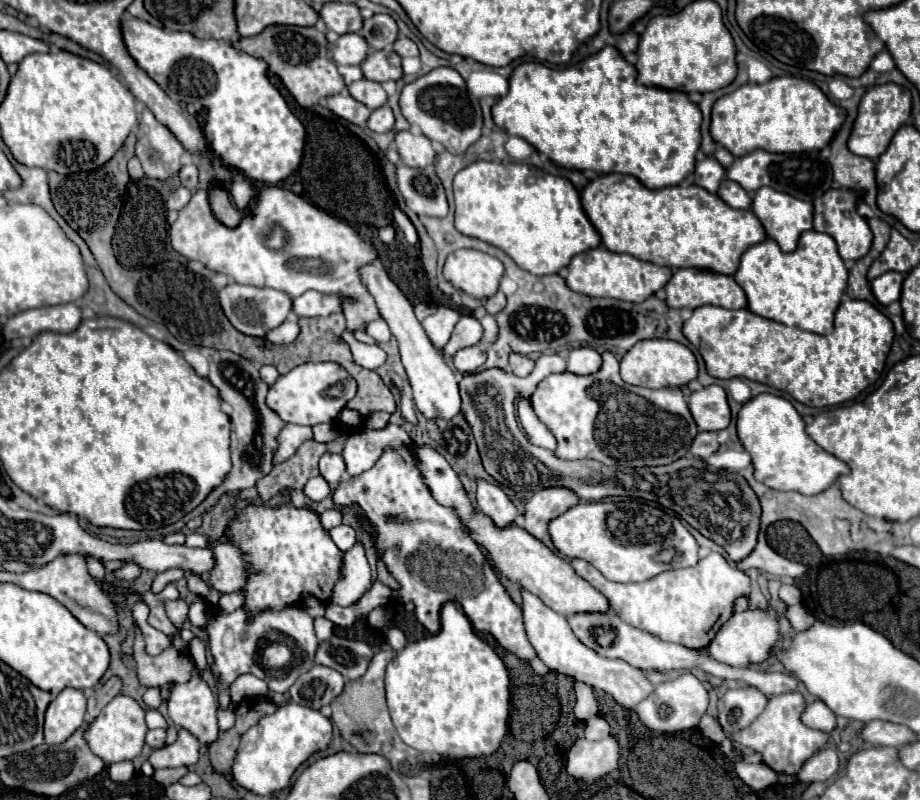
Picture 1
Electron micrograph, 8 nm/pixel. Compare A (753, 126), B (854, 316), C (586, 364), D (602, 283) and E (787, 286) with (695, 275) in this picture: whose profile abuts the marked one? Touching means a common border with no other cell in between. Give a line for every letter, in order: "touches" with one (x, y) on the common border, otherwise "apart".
A: apart
B: touches (718, 306)
C: apart
D: touches (667, 281)
E: touches (742, 289)

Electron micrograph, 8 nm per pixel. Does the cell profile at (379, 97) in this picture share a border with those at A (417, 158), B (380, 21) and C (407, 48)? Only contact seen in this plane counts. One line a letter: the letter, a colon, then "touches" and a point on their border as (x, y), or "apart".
A: apart
B: apart
C: apart

